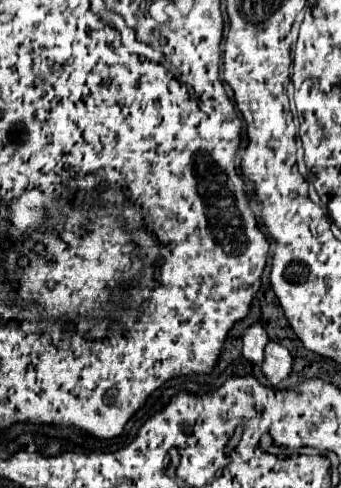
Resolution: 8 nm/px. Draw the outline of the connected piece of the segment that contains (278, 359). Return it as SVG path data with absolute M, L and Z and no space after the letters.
M268 341L262 361L262 373L268 377L268 381L276 387L282 379L290 375L290 369L292 369L292 355L288 353L288 349L276 341Z

